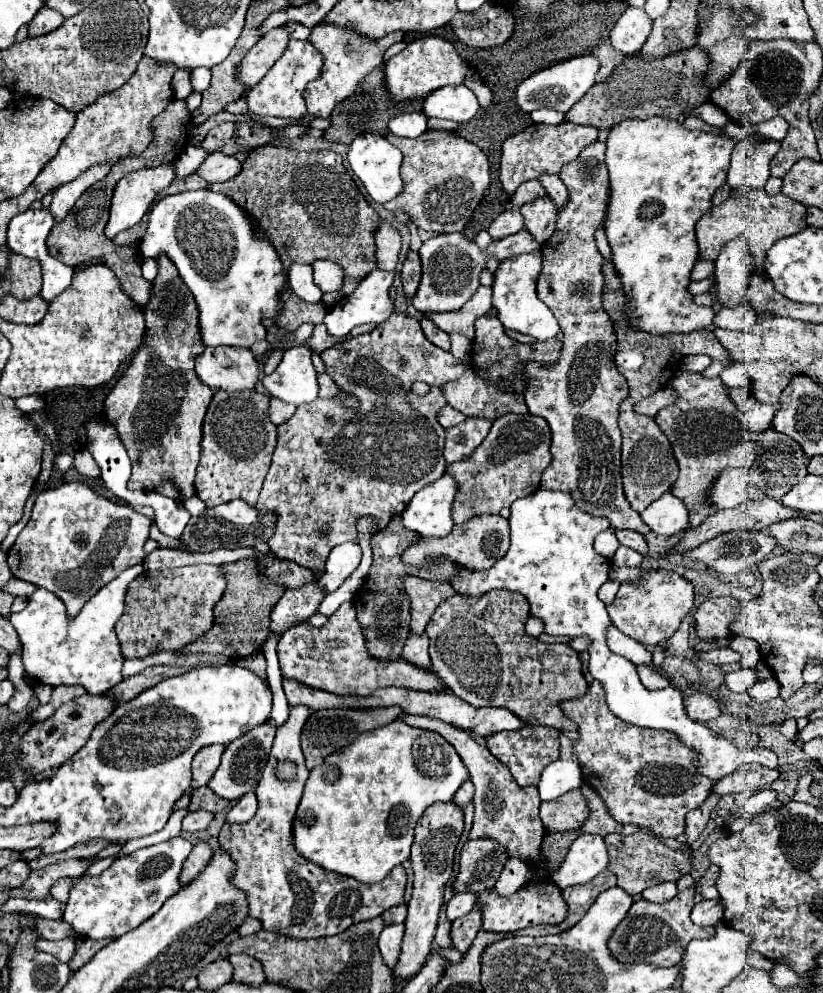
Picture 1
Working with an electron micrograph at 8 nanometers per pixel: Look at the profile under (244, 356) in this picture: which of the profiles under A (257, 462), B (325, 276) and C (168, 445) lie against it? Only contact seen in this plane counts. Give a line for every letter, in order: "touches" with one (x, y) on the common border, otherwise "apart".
A: touches (234, 391)
B: apart
C: touches (197, 374)

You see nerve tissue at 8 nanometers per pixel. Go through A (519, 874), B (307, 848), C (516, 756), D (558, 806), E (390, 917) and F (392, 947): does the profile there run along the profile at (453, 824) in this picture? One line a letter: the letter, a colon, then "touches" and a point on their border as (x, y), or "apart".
A: apart
B: touches (419, 819)
C: apart
D: apart
E: touches (406, 913)
F: touches (400, 947)

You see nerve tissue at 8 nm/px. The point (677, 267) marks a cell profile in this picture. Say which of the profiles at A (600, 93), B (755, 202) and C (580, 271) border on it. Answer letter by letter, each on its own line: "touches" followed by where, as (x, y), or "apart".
A: touches (644, 119)
B: touches (695, 230)
C: touches (608, 178)

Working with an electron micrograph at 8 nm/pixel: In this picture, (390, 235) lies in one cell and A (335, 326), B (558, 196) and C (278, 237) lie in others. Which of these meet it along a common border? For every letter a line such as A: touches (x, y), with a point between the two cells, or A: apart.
A: touches (384, 269)
B: apart
C: touches (374, 244)

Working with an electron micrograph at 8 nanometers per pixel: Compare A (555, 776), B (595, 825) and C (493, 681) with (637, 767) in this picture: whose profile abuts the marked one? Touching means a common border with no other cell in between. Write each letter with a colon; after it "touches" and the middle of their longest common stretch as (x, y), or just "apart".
A: touches (581, 771)
B: touches (608, 809)
C: touches (572, 699)

